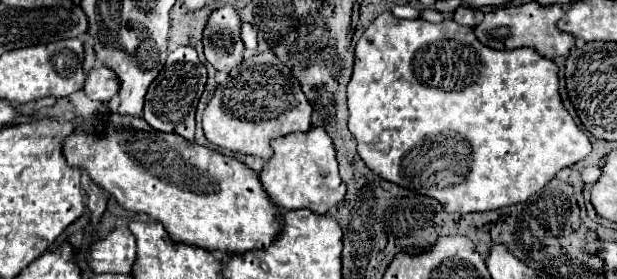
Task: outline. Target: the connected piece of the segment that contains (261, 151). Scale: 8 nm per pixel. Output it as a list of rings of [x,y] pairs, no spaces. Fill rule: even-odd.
[[[265,51],[265,53],[257,53],[257,55],[243,59],[229,73],[227,81],[217,85],[217,89],[203,113],[203,131],[205,131],[207,141],[217,147],[223,147],[223,149],[229,149],[229,151],[241,153],[241,155],[257,155],[267,161],[273,155],[271,139],[283,137],[293,131],[309,131],[311,111],[313,111],[311,103],[307,101],[305,93],[301,91],[301,85],[299,85],[297,77],[293,77],[291,69],[279,61],[275,51]]]

